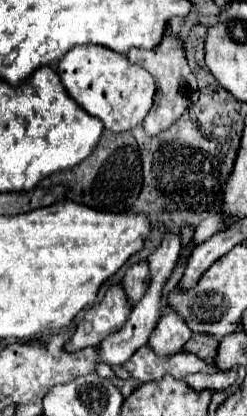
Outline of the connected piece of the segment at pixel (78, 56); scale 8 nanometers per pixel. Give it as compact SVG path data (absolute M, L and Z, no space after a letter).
M97 45L73 47L57 65L57 73L67 93L93 117L101 119L105 129L113 133L131 131L137 127L153 105L153 77L139 65L131 65L125 55Z

